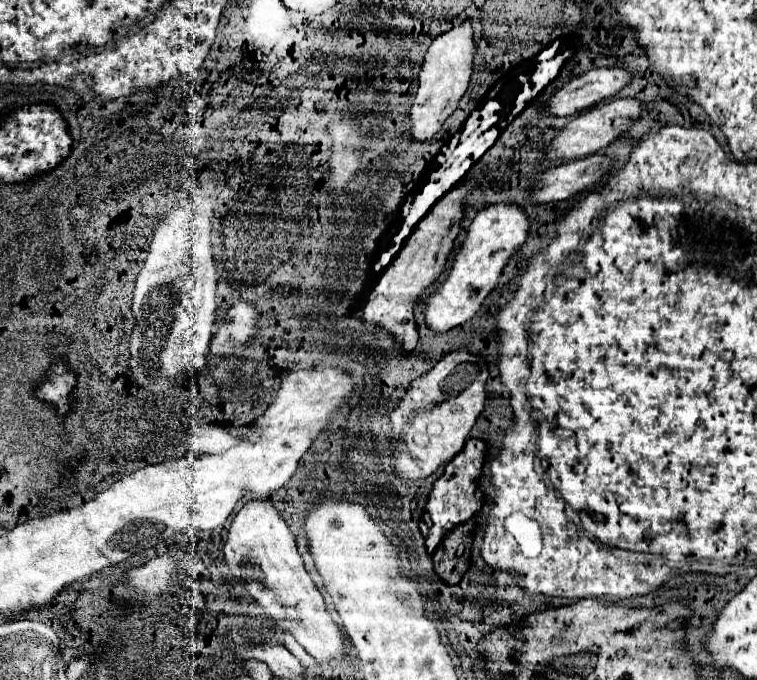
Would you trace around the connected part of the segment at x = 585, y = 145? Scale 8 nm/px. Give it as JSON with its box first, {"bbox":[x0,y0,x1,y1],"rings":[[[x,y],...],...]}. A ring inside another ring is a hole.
{"bbox":[542,99,642,163],"rings":[[[618,99],[612,103],[598,103],[598,105],[590,107],[588,111],[582,111],[576,119],[566,123],[560,129],[560,133],[552,139],[542,163],[552,161],[552,159],[564,159],[564,161],[580,159],[580,157],[592,155],[592,153],[608,147],[620,133],[624,133],[636,121],[640,111],[642,111],[642,103],[636,99]]]}

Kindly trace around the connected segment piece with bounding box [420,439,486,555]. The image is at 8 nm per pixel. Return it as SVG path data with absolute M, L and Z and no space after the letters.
M468 439L464 449L446 465L444 473L436 479L436 483L434 483L430 495L428 495L428 503L426 503L426 513L428 513L428 519L430 519L430 527L420 529L422 537L426 541L428 555L434 553L436 545L442 541L442 537L450 529L454 529L456 525L468 521L484 505L482 493L478 491L478 485L476 485L478 475L482 473L484 453L486 453L486 447L480 439Z

